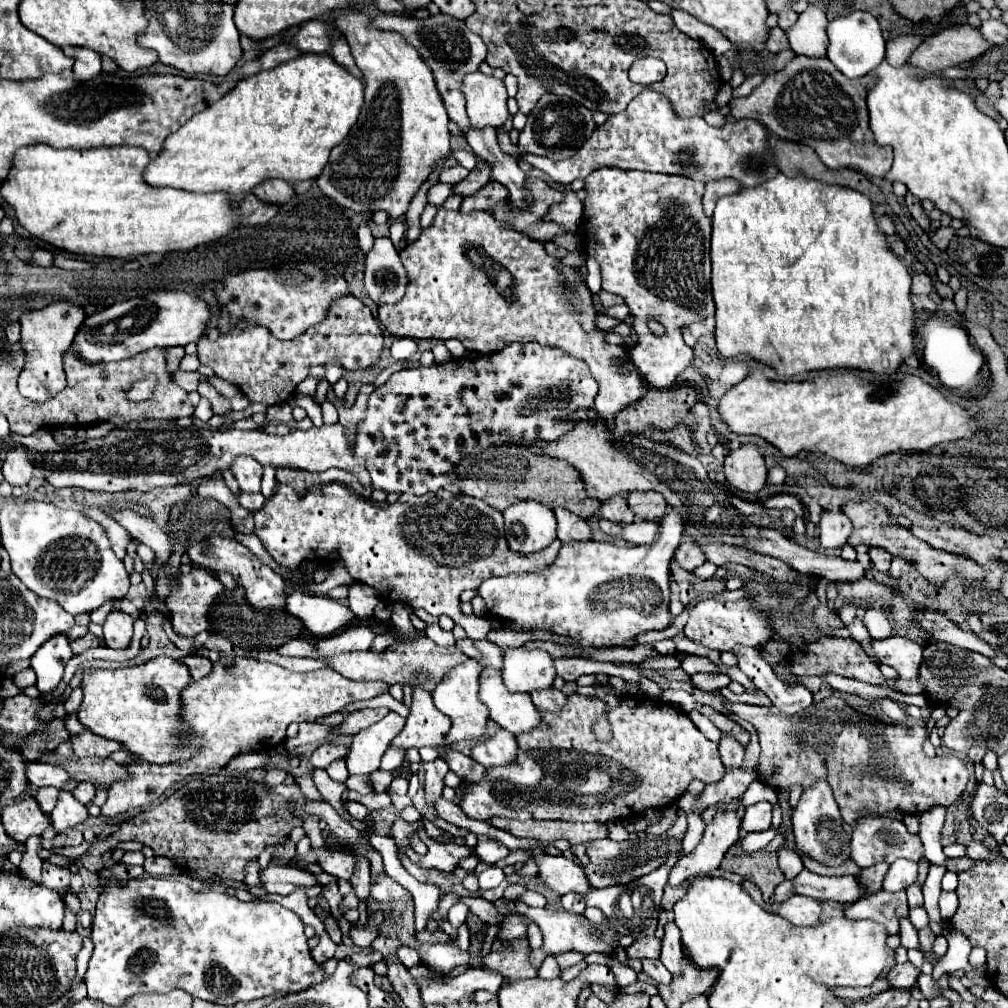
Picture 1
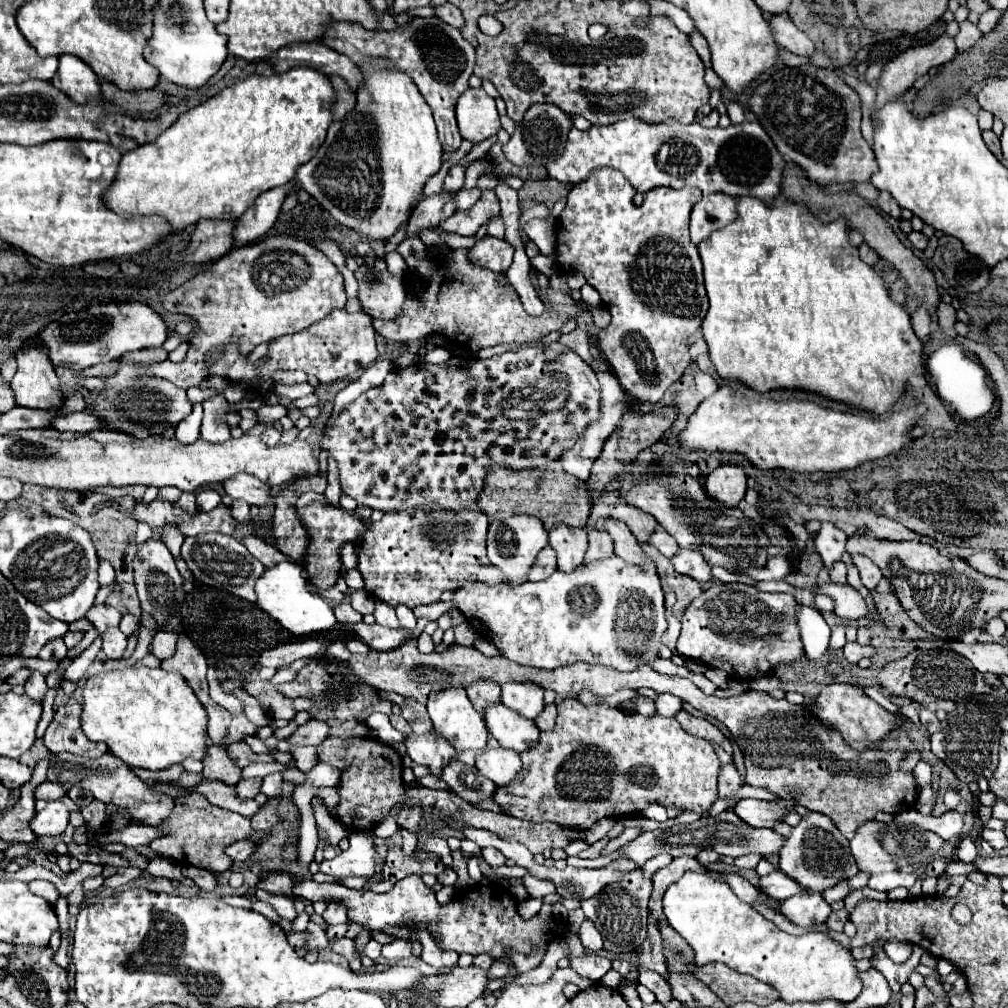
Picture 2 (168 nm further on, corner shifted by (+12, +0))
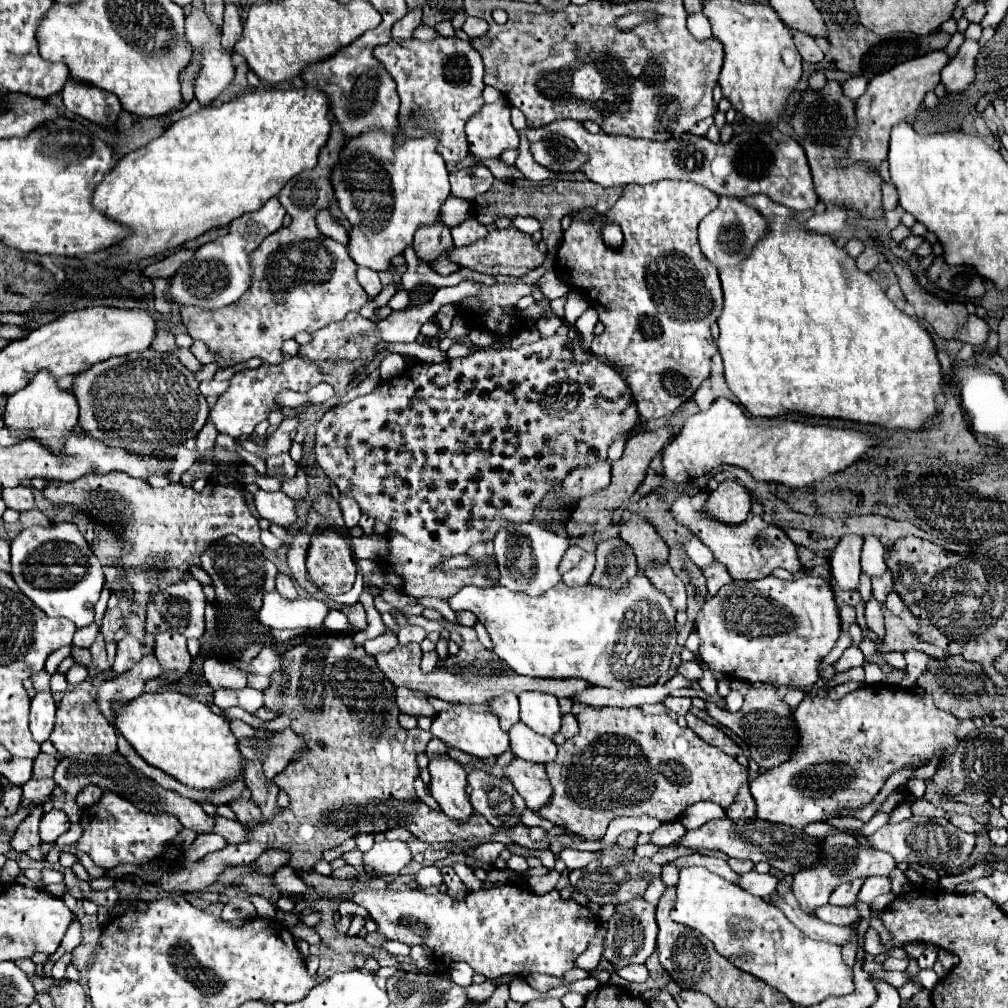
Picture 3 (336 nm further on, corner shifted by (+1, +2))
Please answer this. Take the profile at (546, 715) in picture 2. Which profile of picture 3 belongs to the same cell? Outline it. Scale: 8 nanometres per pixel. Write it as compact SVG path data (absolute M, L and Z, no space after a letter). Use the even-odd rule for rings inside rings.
M567 713L567 715L563 715L563 721L561 721L561 729L559 729L559 733L555 733L553 741L555 741L557 745L561 745L561 743L565 741L565 739L573 737L573 735L575 735L577 731L579 731L579 727L577 727L577 721L575 721L575 715Z

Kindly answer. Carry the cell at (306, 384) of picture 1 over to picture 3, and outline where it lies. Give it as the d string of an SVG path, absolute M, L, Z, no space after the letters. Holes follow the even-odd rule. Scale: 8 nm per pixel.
M331 115L331 137L321 149L317 167L293 177L279 193L279 201L293 221L289 227L281 227L273 235L265 237L249 255L251 287L241 295L241 299L211 311L181 305L183 327L193 339L201 339L215 357L213 363L201 365L201 369L193 373L199 383L213 379L219 369L233 367L253 357L259 357L269 365L283 363L283 341L299 332L311 334L333 321L341 321L349 311L359 311L367 303L367 293L357 283L357 265L349 257L347 247L321 235L315 225L317 209L327 207L335 197L329 183L329 171L331 165L337 163L343 141L345 133L335 115Z

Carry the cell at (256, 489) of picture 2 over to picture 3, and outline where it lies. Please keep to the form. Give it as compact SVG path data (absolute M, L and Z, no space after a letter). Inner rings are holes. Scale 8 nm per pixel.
M259 489L253 497L255 497L255 507L261 517L265 517L277 525L283 525L283 527L289 527L295 523L295 519L297 519L297 515L293 511L295 503L283 491Z

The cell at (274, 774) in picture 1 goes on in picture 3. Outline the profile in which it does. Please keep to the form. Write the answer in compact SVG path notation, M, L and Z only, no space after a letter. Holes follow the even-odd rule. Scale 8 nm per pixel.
M237 799L237 801L231 801L229 807L233 809L233 813L237 815L237 819L241 823L247 823L249 827L255 827L263 821L261 817L261 809L257 809L257 803L253 803L251 799Z

